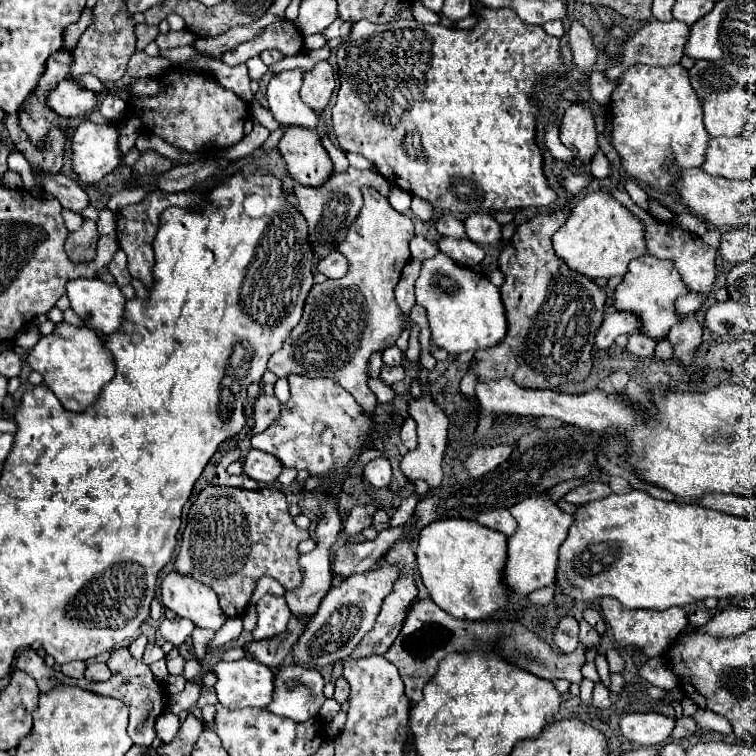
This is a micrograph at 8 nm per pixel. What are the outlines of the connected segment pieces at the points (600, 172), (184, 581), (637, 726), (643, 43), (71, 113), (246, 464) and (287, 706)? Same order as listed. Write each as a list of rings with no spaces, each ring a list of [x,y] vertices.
[[[597,150],[593,156],[591,156],[591,162],[589,162],[589,168],[591,168],[591,174],[595,176],[595,178],[607,178],[609,176],[609,160],[607,160],[607,156],[601,152],[601,150]]]
[[[171,572],[163,578],[161,602],[181,618],[195,622],[197,628],[209,628],[217,632],[227,620],[219,608],[217,594],[209,586],[177,572]]]
[[[625,714],[619,722],[625,740],[641,746],[661,746],[675,728],[675,720],[661,714]]]
[[[651,20],[647,24],[643,24],[625,44],[623,44],[623,54],[621,54],[621,62],[619,66],[613,66],[605,72],[607,78],[615,80],[619,78],[625,70],[629,70],[635,64],[647,64],[647,66],[673,66],[679,64],[679,60],[683,58],[683,46],[689,38],[689,26],[685,22],[679,20],[671,20],[671,22],[659,22],[659,20]]]
[[[63,80],[49,94],[47,106],[65,118],[81,118],[95,110],[95,94],[91,90],[81,88],[73,80]]]
[[[251,448],[243,460],[243,472],[261,484],[273,484],[281,470],[283,466],[279,464],[279,460],[275,460],[275,456],[255,448]]]
[[[289,664],[275,672],[273,700],[267,706],[273,714],[305,722],[319,714],[323,702],[323,676],[319,670]]]

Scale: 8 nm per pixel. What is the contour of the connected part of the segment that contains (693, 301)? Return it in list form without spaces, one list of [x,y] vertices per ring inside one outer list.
[[[687,292],[683,296],[679,296],[675,300],[675,312],[677,314],[689,314],[689,312],[697,312],[707,298],[703,298],[705,294],[693,294],[693,292]]]

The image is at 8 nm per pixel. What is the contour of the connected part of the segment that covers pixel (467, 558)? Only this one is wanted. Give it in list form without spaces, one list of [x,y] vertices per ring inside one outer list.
[[[447,518],[433,522],[431,526],[425,526],[419,532],[417,538],[417,570],[425,584],[425,588],[431,594],[431,600],[443,608],[453,618],[461,620],[481,620],[493,614],[505,614],[505,608],[509,604],[509,590],[503,584],[503,562],[507,560],[507,536],[501,532],[495,532],[491,528],[481,526],[475,520],[457,520]]]

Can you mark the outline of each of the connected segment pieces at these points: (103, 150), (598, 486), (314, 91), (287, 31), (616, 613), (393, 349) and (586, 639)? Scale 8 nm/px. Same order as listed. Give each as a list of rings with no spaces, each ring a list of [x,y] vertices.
[[[81,122],[71,136],[71,170],[79,176],[81,182],[93,184],[113,172],[121,164],[121,152],[117,146],[119,132],[113,124],[93,124]]]
[[[587,482],[587,484],[581,484],[579,488],[569,490],[563,498],[569,504],[585,504],[585,502],[601,500],[601,498],[605,498],[609,494],[611,494],[611,488],[607,484],[603,484],[603,482]]]
[[[323,60],[305,72],[301,86],[301,100],[315,112],[323,112],[323,108],[329,104],[333,90],[335,90],[333,68],[327,60]]]
[[[277,20],[269,24],[259,36],[241,42],[233,50],[223,54],[223,62],[227,66],[245,64],[251,56],[259,56],[263,50],[279,50],[285,56],[293,56],[303,48],[303,36],[291,20]]]
[[[603,598],[601,600],[601,614],[607,620],[607,624],[609,624],[615,640],[621,646],[635,646],[647,658],[659,656],[675,640],[675,636],[687,626],[687,614],[685,614],[683,608],[667,608],[663,612],[653,612],[653,610],[627,610],[627,608],[623,608],[613,598]]]
[[[389,346],[385,352],[383,352],[383,364],[385,366],[401,366],[401,350],[397,346]]]
[[[583,620],[579,624],[581,632],[579,632],[579,642],[585,646],[585,650],[591,650],[591,648],[599,648],[601,646],[601,636]]]

